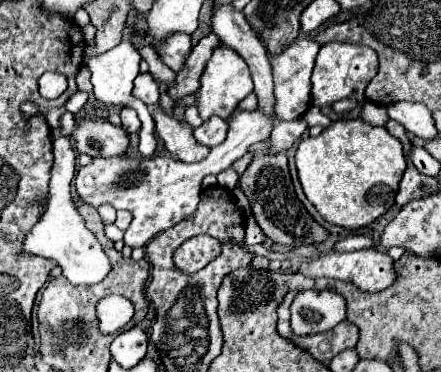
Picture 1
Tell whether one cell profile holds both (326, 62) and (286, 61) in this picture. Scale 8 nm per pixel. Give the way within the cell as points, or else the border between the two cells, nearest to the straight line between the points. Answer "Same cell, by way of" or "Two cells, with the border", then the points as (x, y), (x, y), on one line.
Two cells, with the border (312, 104), (311, 76), (313, 73), (314, 63), (317, 54), (320, 50), (320, 45)

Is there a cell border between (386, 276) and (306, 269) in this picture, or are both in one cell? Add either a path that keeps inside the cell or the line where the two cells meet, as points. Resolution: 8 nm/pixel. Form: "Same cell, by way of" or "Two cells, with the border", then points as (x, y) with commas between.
Same cell, by way of (376, 274), (357, 255), (337, 274)

